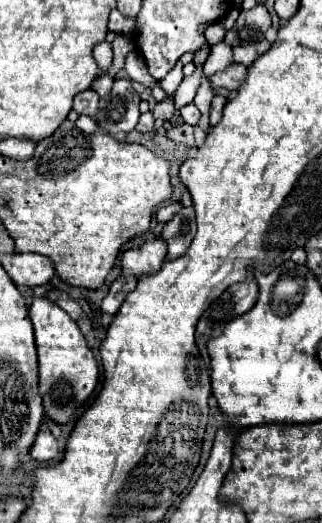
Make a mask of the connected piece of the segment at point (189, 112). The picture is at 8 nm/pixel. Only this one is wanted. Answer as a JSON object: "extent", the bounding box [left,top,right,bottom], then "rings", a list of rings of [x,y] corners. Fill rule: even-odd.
{"extent":[181,102,201,126],"rings":[[[191,102],[191,104],[187,104],[187,106],[181,108],[181,118],[183,118],[187,124],[195,126],[195,124],[199,122],[199,118],[201,118],[201,112],[199,112],[199,108]]]}

